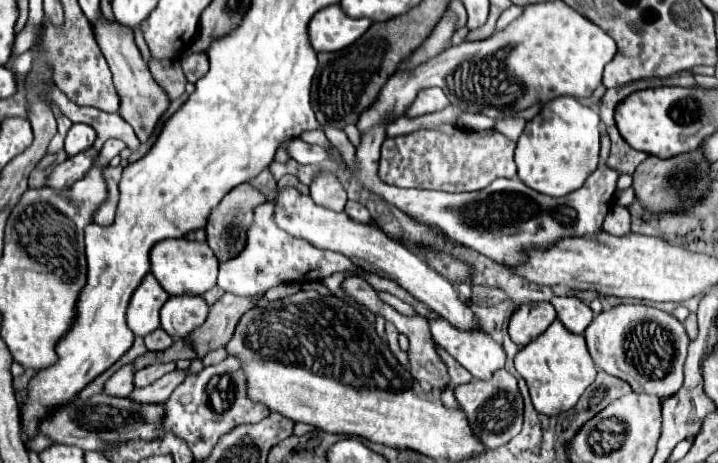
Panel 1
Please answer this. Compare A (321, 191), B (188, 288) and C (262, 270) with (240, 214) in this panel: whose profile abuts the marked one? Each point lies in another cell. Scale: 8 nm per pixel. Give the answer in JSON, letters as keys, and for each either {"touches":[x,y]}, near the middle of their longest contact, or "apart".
{"A":"apart","B":{"touches":[212,251]},"C":{"touches":[246,232]}}

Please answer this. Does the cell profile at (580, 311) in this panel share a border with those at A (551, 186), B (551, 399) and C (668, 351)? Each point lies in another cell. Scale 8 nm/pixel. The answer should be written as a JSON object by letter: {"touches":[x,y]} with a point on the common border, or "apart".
{"A":"apart","B":{"touches":[566,328]},"C":{"touches":[589,324]}}

